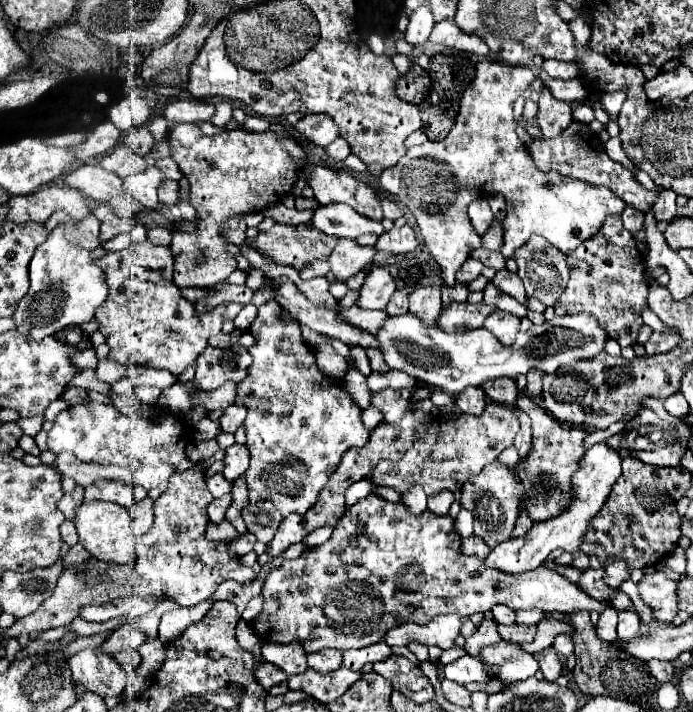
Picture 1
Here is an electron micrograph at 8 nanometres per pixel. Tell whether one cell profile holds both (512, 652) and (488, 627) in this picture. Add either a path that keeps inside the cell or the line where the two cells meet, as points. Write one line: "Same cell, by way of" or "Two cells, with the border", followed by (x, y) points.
Two cells, with the border (482, 661), (483, 650), (485, 648), (488, 648), (489, 646), (497, 645), (498, 643), (501, 643), (503, 640)

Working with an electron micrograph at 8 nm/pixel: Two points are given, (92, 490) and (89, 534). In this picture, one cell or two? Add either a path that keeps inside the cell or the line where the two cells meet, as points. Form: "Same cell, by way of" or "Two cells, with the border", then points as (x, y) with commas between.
Two cells, with the border (83, 502), (91, 503), (94, 501), (109, 501), (119, 503), (120, 505), (124, 505), (124, 507), (127, 507), (130, 510)

